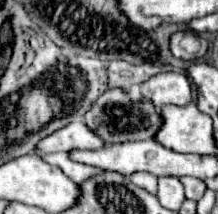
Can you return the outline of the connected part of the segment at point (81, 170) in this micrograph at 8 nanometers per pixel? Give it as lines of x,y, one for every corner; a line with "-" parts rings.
36,150
46,162
58,166
66,176
70,176
74,182
82,184
86,182
88,178
94,178
98,174
102,174
104,170
96,168
96,166
88,166
88,164
80,164
80,162
74,162
66,152
58,152
58,154
42,154
40,150

